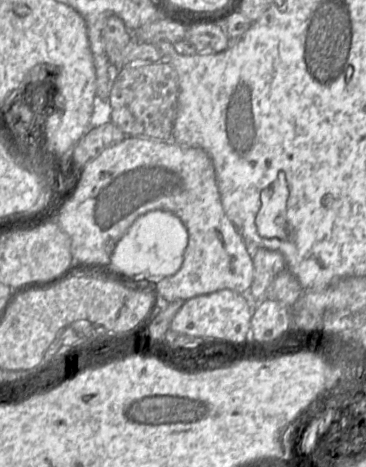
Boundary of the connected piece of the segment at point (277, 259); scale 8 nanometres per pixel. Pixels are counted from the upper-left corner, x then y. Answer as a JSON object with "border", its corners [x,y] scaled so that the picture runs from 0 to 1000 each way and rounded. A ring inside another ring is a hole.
{"border":[[[708,531],[691,552],[694,593],[678,621],[678,653],[697,664],[713,642],[738,636],[749,595],[781,576],[776,548],[751,535]]]}

